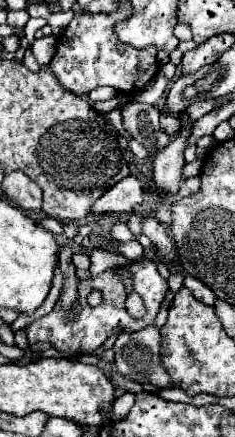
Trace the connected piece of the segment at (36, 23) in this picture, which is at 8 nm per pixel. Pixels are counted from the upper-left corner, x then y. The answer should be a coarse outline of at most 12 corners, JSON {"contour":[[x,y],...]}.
{"contour":[[31,18],[25,26],[25,38],[34,42],[35,32],[41,30],[47,20]]}

